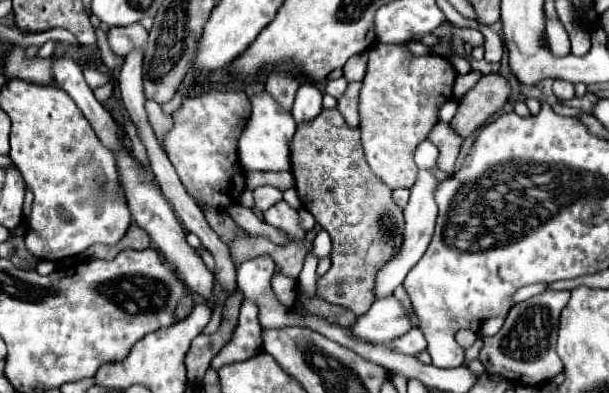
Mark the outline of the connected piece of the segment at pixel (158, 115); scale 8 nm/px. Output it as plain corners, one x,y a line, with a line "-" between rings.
149,100
145,108
147,108
149,122
151,122
151,126
153,126
153,130
155,130
157,138
159,138
159,142
163,142
163,134
171,128
171,126
169,126
169,124
171,124
171,116
167,116
167,114
161,110
161,106
159,106
157,102
153,102
153,100

